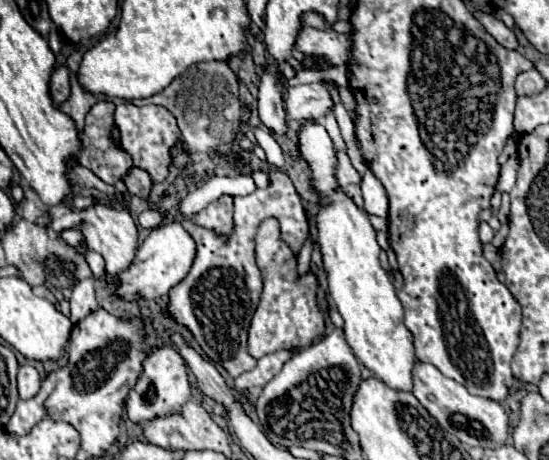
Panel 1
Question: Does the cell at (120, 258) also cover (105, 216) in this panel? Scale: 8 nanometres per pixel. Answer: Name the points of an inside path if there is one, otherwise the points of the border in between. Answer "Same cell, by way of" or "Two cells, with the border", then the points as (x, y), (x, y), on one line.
Same cell, by way of (111, 242)

